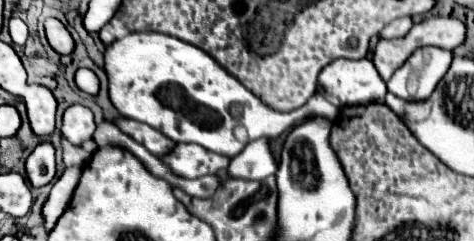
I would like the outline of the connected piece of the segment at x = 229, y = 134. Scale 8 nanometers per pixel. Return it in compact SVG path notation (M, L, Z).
M147 31L129 33L127 37L109 45L105 49L103 59L105 59L105 73L109 77L111 103L123 117L143 121L149 127L173 139L175 143L197 143L209 151L227 155L229 159L239 155L249 141L255 141L259 137L279 137L281 133L293 129L295 125L313 116L323 116L333 121L340 113L338 108L318 92L305 105L291 113L273 111L251 91L247 91L235 77L231 77L211 55L207 55L195 45L189 45L181 39L163 33L147 33Z

